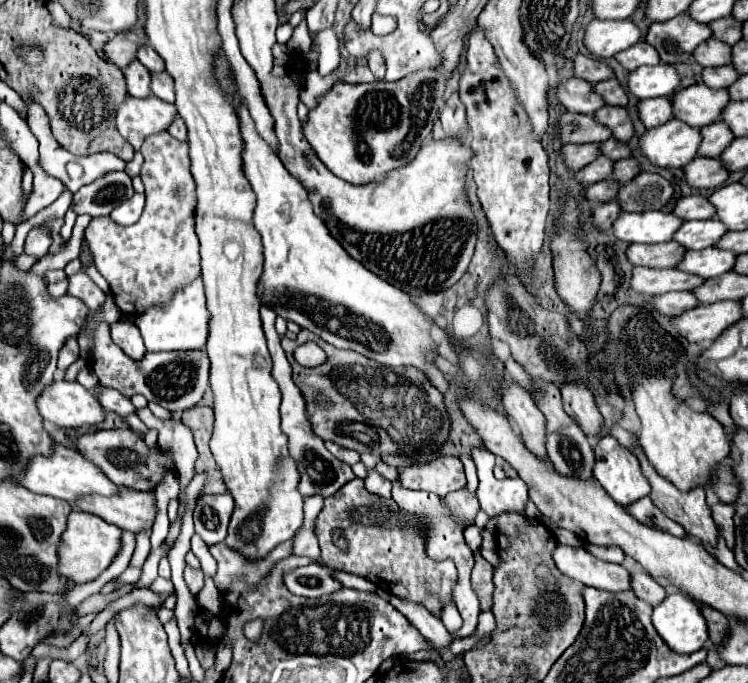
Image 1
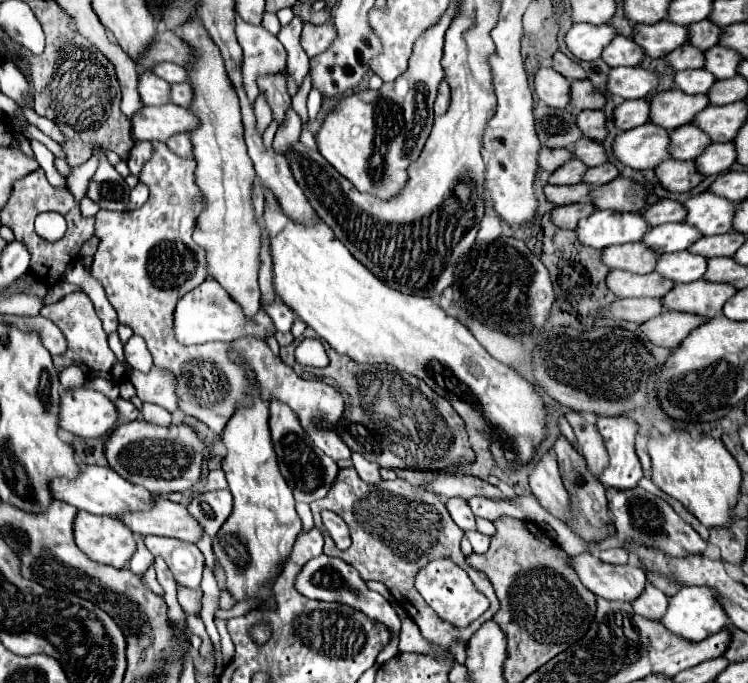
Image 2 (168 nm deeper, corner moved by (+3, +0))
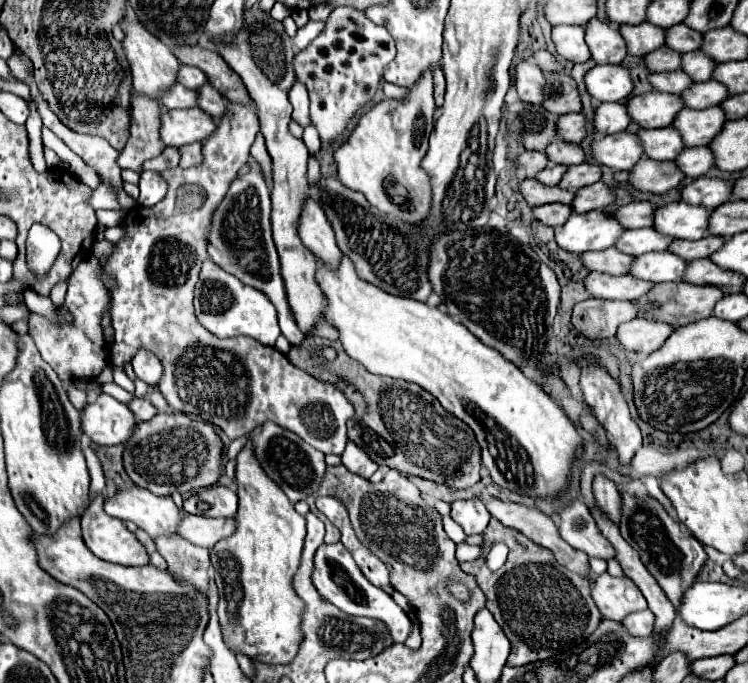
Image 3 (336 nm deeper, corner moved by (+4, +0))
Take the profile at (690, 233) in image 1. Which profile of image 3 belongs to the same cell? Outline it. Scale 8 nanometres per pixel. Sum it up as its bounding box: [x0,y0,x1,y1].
[616,228,672,256]

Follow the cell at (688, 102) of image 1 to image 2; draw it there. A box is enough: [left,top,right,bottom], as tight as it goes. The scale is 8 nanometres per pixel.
[649,88,709,130]

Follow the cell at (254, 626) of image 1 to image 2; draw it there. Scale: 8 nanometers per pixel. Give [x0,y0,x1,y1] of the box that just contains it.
[249,624,271,644]

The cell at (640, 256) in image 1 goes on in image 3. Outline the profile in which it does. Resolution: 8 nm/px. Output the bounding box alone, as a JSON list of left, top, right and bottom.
[582,248,634,274]

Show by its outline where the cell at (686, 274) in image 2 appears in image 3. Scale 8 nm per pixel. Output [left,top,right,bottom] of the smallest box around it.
[630,252,688,282]

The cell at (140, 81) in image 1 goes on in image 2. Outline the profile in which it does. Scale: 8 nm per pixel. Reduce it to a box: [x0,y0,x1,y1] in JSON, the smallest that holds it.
[139,72,171,106]

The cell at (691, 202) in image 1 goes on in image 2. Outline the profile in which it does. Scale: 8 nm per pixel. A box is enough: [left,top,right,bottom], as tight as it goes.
[641,200,687,226]

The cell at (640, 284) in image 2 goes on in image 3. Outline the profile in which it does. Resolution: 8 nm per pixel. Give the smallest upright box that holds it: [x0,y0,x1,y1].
[584,272,652,300]

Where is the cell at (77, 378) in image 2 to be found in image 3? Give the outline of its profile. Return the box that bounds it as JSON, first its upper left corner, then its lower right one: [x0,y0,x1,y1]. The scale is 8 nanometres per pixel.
[68,384,86,410]

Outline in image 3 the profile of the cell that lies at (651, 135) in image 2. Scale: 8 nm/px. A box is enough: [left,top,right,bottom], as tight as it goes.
[592,132,644,170]

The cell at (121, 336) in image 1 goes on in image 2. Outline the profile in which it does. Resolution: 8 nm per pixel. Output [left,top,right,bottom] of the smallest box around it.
[125,336,153,372]

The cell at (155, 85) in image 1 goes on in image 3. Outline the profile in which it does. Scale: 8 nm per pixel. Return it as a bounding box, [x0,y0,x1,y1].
[196,84,226,118]

